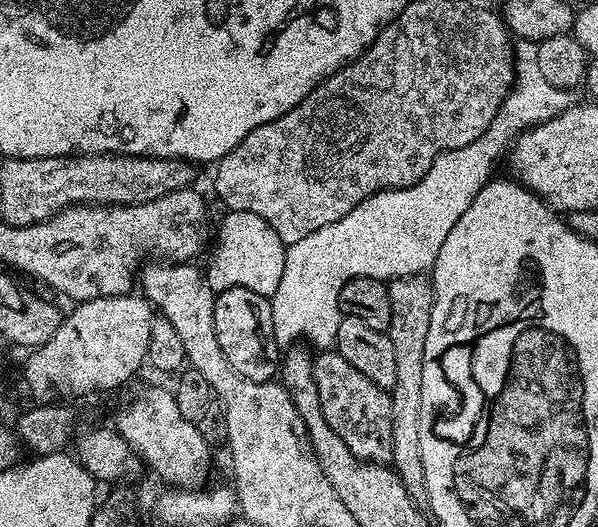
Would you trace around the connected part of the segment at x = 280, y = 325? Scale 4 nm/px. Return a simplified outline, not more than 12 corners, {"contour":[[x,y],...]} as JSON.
{"contour":[[514,46],[484,136],[286,248],[276,344],[331,349],[353,278],[413,278],[519,134],[575,105]]}

